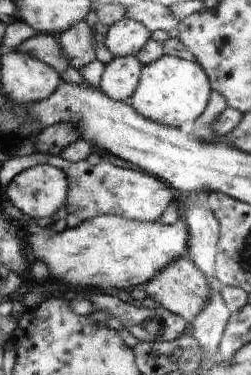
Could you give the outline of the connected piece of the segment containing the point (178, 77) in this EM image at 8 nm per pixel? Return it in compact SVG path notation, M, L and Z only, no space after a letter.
M162 55L156 62L143 66L138 90L131 96L129 103L148 120L182 129L183 124L192 123L206 110L208 98L211 98L208 79L196 62Z

